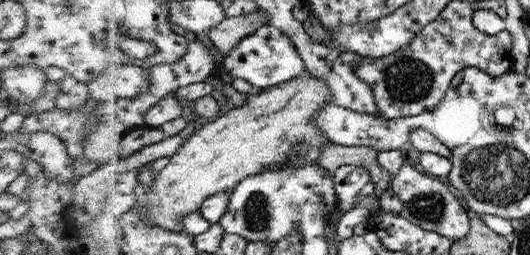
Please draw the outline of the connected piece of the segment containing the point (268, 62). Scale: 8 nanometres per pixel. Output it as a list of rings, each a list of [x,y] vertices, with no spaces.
[[[271,22],[254,35],[243,39],[240,45],[227,55],[220,72],[229,78],[241,77],[252,84],[255,90],[262,90],[301,76],[306,68],[307,63],[293,37]]]

